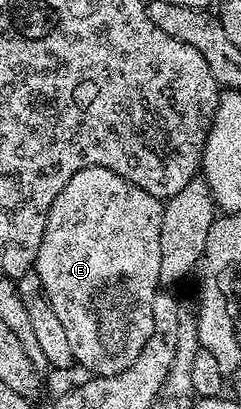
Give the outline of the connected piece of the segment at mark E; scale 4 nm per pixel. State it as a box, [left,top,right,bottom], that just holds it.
[34,166,166,376]

